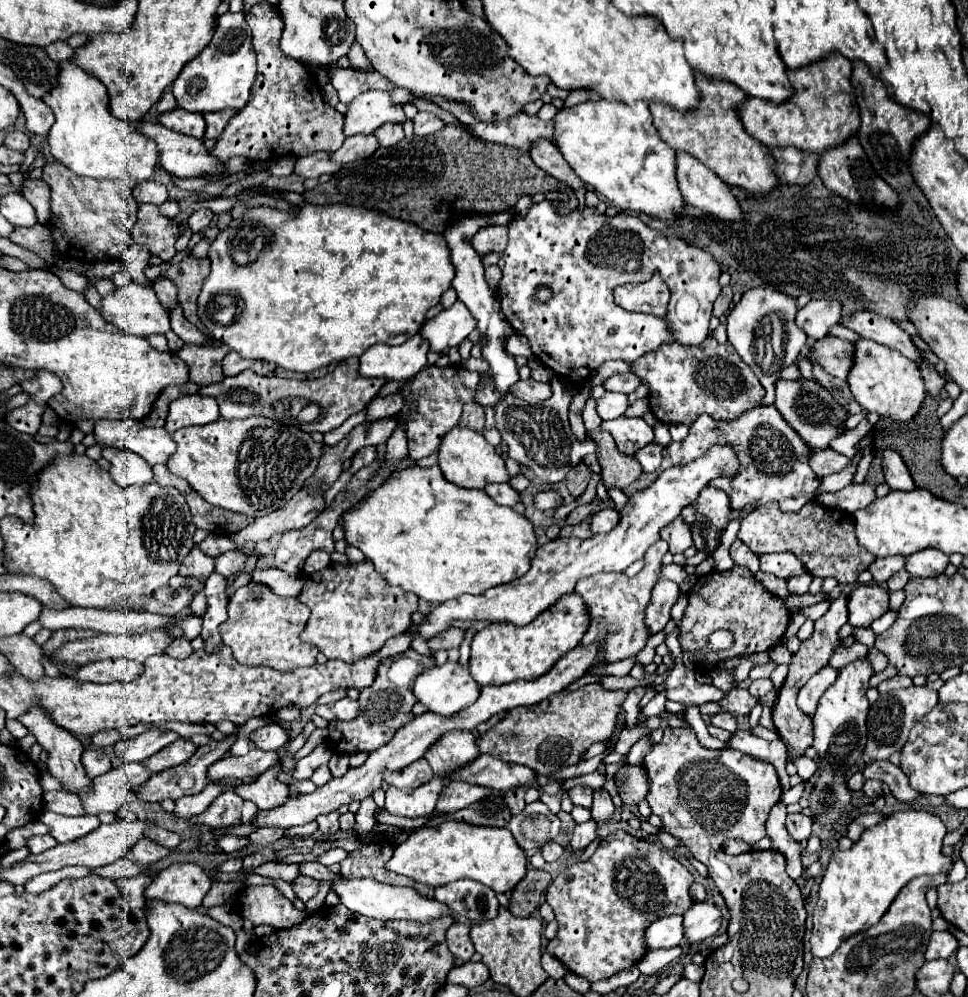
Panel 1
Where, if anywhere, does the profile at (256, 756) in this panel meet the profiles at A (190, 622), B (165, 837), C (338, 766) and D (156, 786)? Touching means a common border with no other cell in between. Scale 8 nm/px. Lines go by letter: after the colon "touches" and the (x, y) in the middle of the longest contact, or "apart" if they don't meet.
A: apart
B: apart
C: apart
D: touches (209, 766)

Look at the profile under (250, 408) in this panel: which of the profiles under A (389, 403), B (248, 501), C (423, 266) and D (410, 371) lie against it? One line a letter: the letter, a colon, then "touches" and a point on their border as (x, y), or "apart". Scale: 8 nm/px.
A: touches (369, 400)
B: touches (268, 418)
C: touches (349, 357)
D: touches (367, 376)

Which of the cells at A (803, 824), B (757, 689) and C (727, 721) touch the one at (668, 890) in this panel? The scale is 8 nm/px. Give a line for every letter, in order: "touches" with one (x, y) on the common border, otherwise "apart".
A: apart
B: apart
C: apart

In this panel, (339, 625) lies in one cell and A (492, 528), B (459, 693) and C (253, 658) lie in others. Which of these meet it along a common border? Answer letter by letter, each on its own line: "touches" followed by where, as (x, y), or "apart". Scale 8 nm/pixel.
A: touches (388, 581)
B: apart
C: touches (305, 626)

